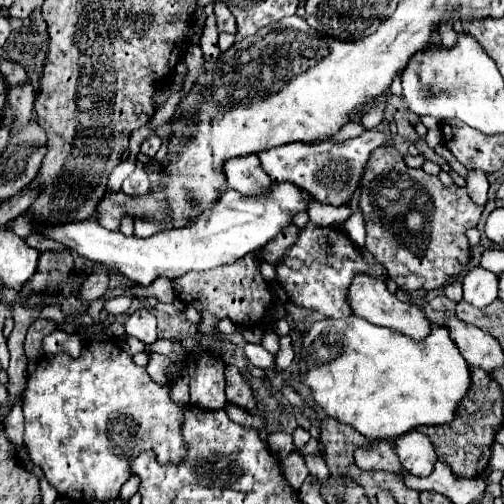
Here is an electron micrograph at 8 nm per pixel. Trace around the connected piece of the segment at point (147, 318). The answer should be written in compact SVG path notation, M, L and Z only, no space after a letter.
M141 308L129 316L125 334L139 338L143 344L153 344L157 340L157 318L147 308Z

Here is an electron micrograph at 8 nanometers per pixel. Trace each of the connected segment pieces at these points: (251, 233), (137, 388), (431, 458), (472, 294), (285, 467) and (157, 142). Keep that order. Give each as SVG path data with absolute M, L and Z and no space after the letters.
M279 182L273 184L269 192L257 196L243 196L235 190L227 190L211 210L195 216L187 226L163 230L151 238L103 230L103 226L99 226L99 222L93 218L85 222L71 222L67 226L53 226L55 230L49 228L49 238L65 244L91 262L117 268L125 278L149 286L159 276L173 280L191 270L211 270L263 248L279 232L293 224L293 218L299 212L307 212L311 202L315 202L315 198L305 190L299 190L299 186L291 182Z
M115 338L85 342L79 358L71 358L69 354L43 356L37 370L27 378L23 414L25 446L29 448L31 462L43 470L59 496L73 502L119 498L121 486L131 476L131 462L145 450L153 450L161 464L179 466L187 456L187 444L181 434L185 404L171 400L171 384L157 384L143 366L133 362Z
M413 430L399 436L395 444L403 468L407 468L413 476L429 476L433 472L439 458L431 440L425 434Z
M481 266L471 268L463 278L463 300L485 308L499 296L499 280L497 274L491 274L489 270L483 270Z
M299 452L289 454L287 458L281 460L281 472L289 480L291 488L295 492L299 492L303 480L309 476L309 470L307 470L307 464L305 464L305 456L299 454Z
M149 136L149 138L143 140L143 144L141 144L141 154L145 154L145 156L151 158L151 156L157 154L159 146L161 146L161 138L159 138L159 136Z

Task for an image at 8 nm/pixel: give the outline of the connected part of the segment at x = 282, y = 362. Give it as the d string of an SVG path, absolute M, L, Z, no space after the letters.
M289 335L283 336L280 338L275 365L281 370L286 370L291 365L293 359L294 351L292 339Z

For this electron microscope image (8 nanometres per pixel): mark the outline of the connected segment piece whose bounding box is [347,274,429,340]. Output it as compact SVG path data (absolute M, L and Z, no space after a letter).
M355 274L355 280L351 282L351 286L347 290L347 302L351 304L351 312L355 316L361 316L375 326L399 330L399 332L411 336L413 340L421 340L429 334L429 320L427 320L425 312L419 306L401 302L395 294L391 294L387 290L383 278L375 278L371 274Z

